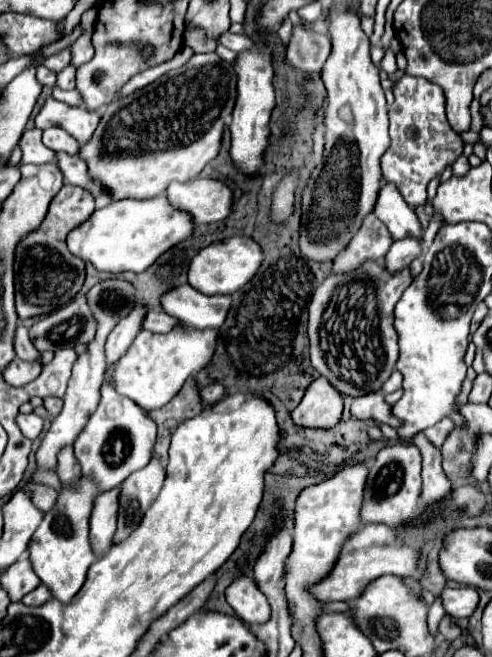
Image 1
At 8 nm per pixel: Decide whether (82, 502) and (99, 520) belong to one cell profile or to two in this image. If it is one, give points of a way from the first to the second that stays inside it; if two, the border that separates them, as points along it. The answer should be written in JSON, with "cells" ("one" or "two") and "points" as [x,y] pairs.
{"cells":"two","points":[[97,558],[89,540],[89,518],[92,512],[93,500],[99,492]]}

